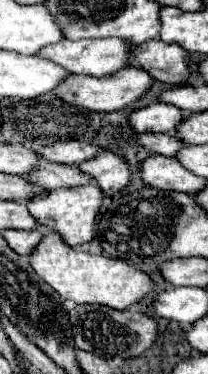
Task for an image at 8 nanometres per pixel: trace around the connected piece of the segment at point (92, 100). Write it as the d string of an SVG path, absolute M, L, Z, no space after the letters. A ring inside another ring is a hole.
M127 66L123 68L123 72L117 72L115 76L85 76L85 74L73 74L69 76L69 80L65 80L57 90L55 94L69 102L69 104L75 104L75 106L83 106L87 110L95 110L95 112L117 112L137 100L141 100L153 86L155 78L141 70L141 68L133 68L133 66Z

